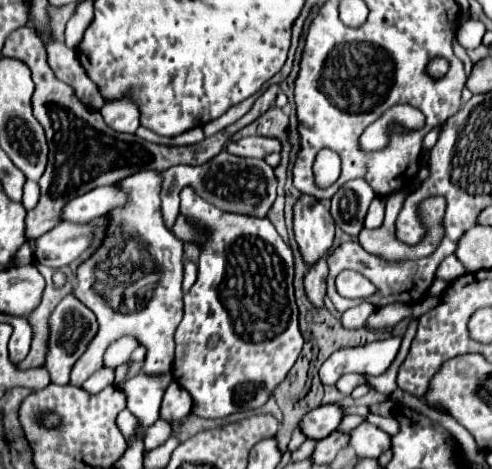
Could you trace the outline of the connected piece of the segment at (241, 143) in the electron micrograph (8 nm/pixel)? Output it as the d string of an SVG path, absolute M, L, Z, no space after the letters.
M243 137L239 141L231 141L227 145L227 151L231 155L239 157L257 157L265 159L269 153L281 153L281 141L271 139L271 137Z

